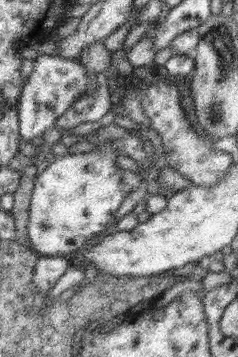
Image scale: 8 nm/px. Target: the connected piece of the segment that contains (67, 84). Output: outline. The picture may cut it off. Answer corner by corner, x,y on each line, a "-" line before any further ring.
38,54
34,59
32,74
25,78
18,106
19,138
28,142
43,136
48,128
56,127
58,117
72,106
89,84
87,73
77,61
48,54

